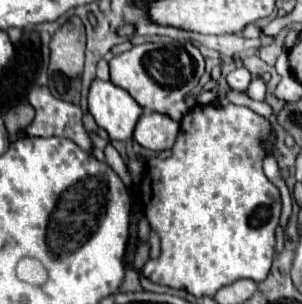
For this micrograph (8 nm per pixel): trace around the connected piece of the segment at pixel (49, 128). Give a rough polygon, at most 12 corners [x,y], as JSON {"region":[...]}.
{"region":[[34,86],[28,102],[36,118],[28,136],[72,138],[84,152],[94,144],[80,106]]}

